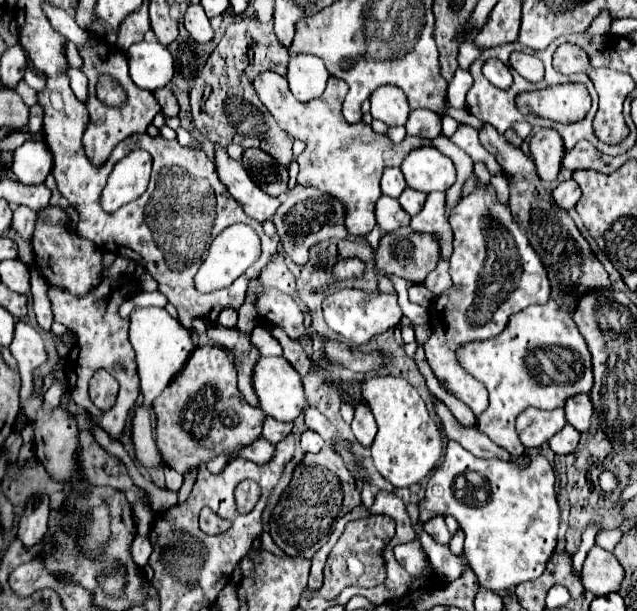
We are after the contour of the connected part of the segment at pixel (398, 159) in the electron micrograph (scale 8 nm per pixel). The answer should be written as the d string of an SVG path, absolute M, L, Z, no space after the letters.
M275 72L259 74L253 84L259 100L273 114L277 124L289 136L307 144L305 152L297 158L297 184L313 186L323 194L335 196L335 200L339 200L345 206L345 228L349 236L367 236L375 228L373 208L377 198L381 196L379 180L383 170L389 166L401 166L411 148L431 144L431 140L407 134L401 144L393 144L387 136L375 134L369 124L347 124L341 114L341 104L347 96L347 84L333 76L329 78L321 98L315 98L311 102L295 100L287 86L287 80Z

